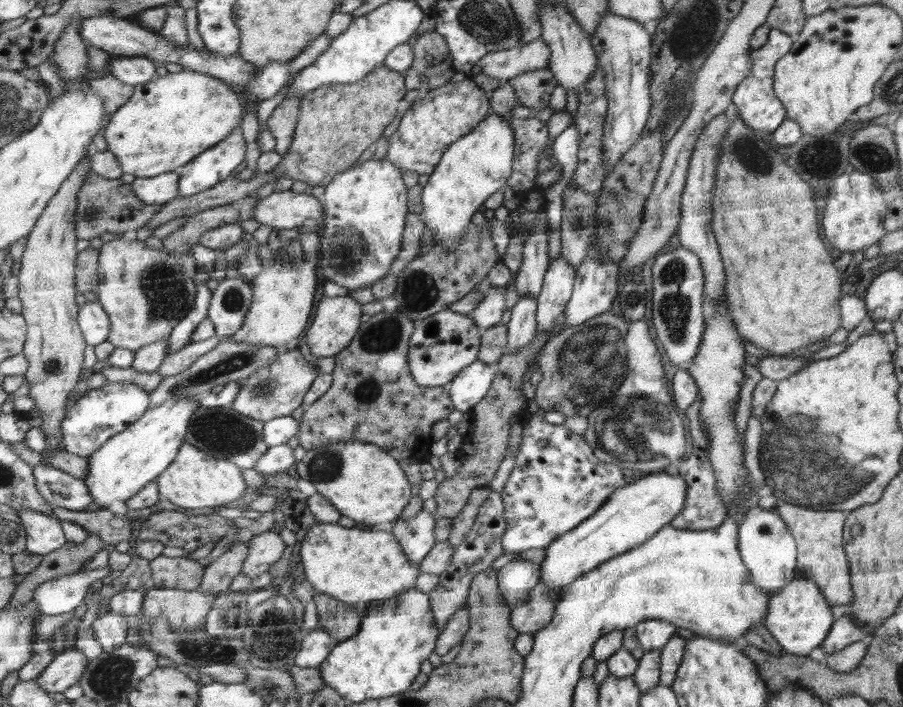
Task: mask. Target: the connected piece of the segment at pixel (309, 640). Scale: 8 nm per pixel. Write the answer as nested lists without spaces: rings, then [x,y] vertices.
[[[316,628],[305,635],[294,664],[302,668],[318,667],[338,643],[324,629]]]

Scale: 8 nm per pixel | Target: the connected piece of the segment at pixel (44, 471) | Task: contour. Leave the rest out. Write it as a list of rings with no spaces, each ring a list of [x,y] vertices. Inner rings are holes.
[[[41,465],[36,468],[36,476],[38,488],[52,505],[78,511],[94,508],[94,495],[84,479]]]

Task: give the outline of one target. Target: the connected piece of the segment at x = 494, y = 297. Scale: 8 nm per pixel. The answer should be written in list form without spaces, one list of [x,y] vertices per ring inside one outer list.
[[[487,286],[484,291],[484,297],[478,301],[478,305],[470,313],[470,316],[476,322],[481,331],[497,326],[502,321],[503,312],[506,310],[506,286]]]

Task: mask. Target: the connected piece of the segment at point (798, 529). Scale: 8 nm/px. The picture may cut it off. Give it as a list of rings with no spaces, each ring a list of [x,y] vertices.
[[[779,502],[778,513],[785,520],[797,540],[798,577],[817,581],[826,600],[832,605],[848,605],[853,602],[854,591],[850,583],[850,567],[845,553],[845,522],[848,511],[825,511]]]

